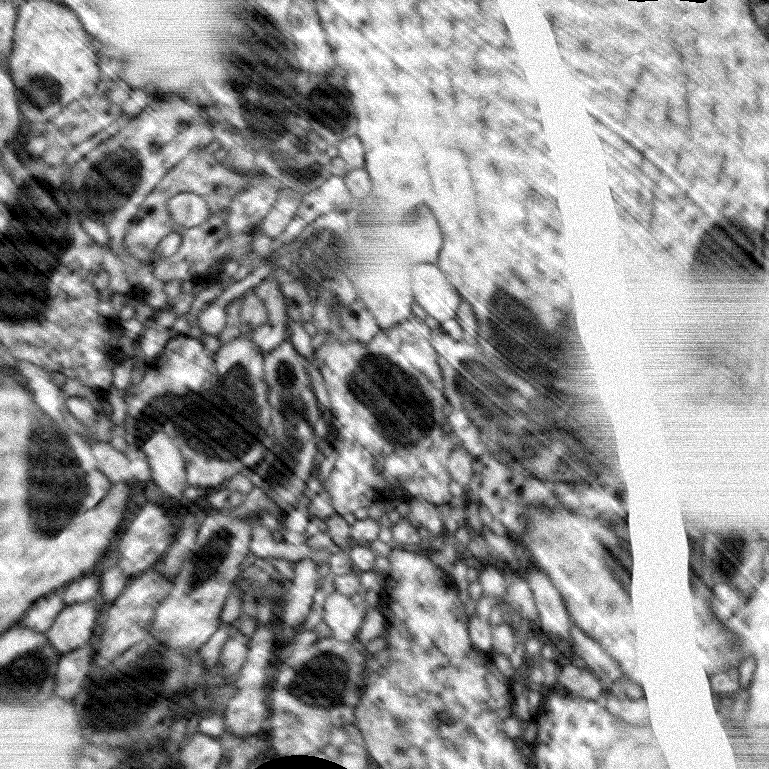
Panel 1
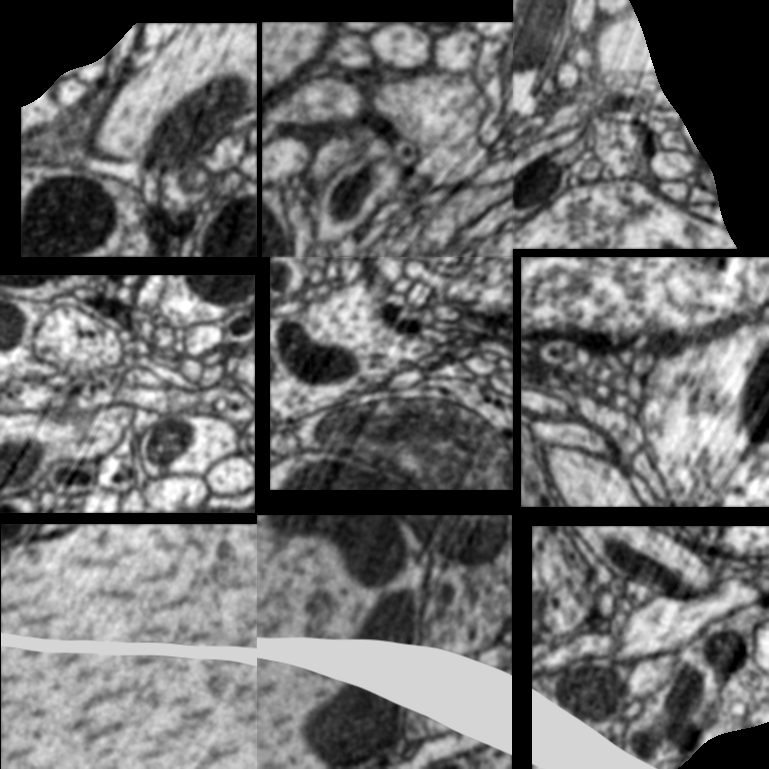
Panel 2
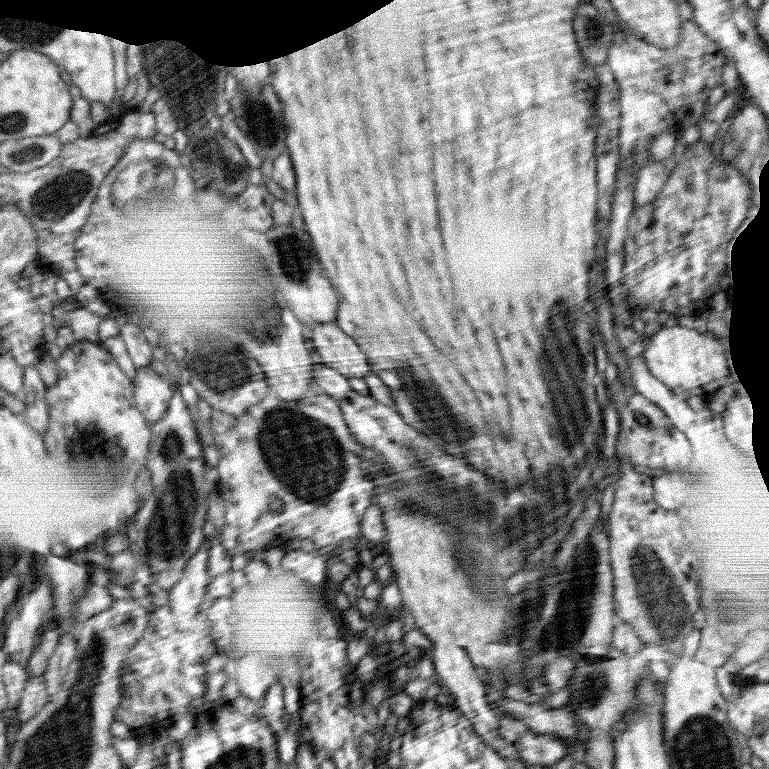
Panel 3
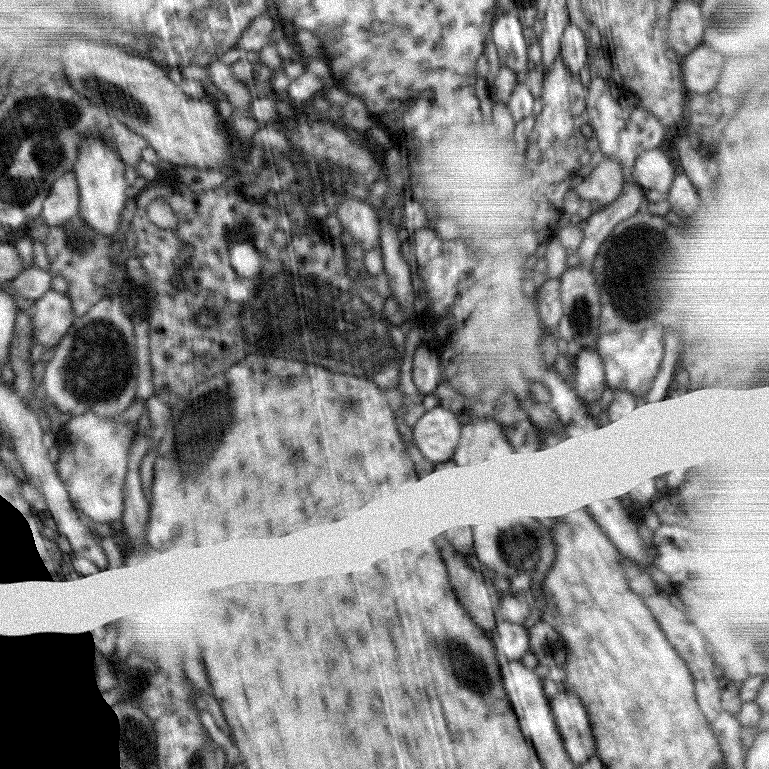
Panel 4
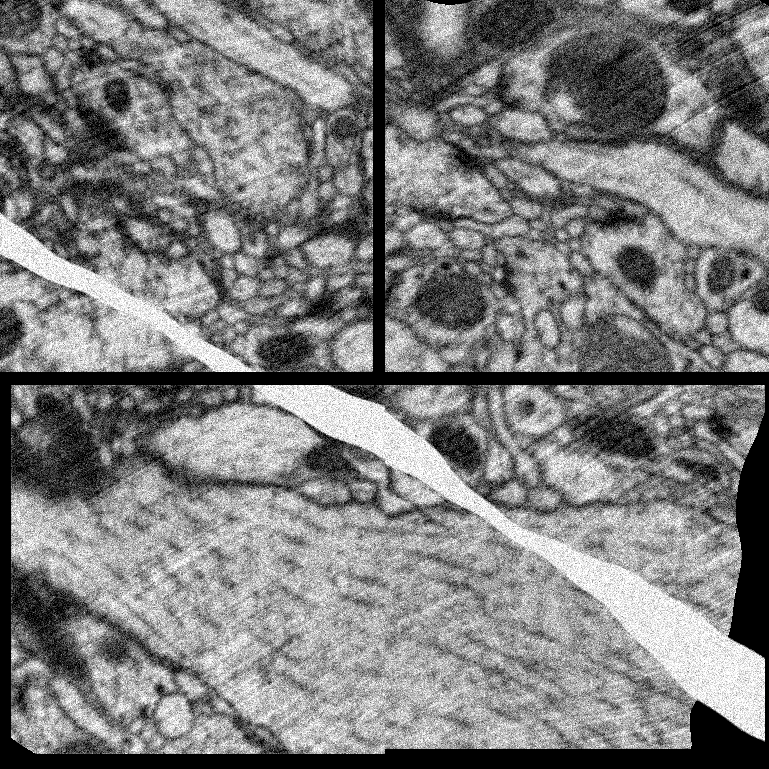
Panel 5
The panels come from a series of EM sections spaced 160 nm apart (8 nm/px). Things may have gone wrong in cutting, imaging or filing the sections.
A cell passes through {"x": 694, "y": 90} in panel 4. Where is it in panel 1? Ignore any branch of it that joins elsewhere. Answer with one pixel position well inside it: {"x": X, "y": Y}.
{"x": 72, "y": 627}

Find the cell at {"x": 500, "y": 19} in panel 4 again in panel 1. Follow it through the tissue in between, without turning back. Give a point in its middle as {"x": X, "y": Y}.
{"x": 344, "y": 614}

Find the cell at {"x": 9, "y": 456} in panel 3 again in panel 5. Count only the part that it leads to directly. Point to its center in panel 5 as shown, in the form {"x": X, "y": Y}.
{"x": 525, "y": 127}

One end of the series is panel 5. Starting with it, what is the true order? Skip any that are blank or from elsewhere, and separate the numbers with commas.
5, 3, 1, 2, 4

